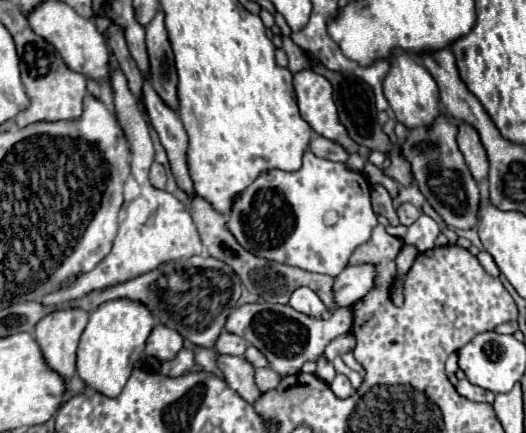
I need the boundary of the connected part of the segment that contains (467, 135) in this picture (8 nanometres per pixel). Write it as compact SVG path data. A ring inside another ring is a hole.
M459 123L459 133L457 133L457 145L469 165L471 175L475 177L477 183L481 183L483 179L487 179L487 171L489 171L489 161L487 161L487 153L481 145L481 139L477 135L477 131L467 125L467 123Z

